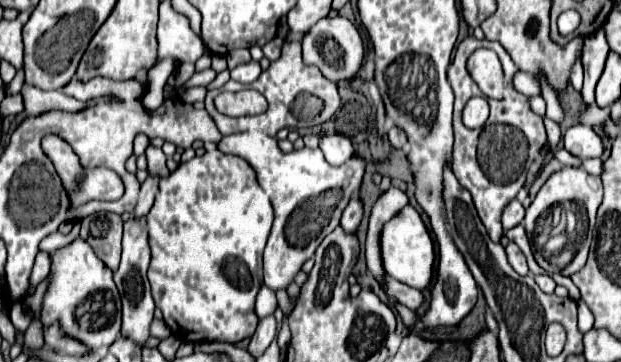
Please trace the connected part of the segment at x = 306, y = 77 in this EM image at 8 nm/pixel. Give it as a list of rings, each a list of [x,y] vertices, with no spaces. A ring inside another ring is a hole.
[[[285,42],[279,60],[271,62],[271,66],[269,66],[267,70],[263,70],[261,76],[259,76],[255,82],[251,82],[251,84],[239,84],[239,82],[235,82],[235,80],[229,80],[223,88],[207,92],[205,108],[207,108],[207,112],[213,116],[217,128],[219,128],[223,134],[237,134],[237,132],[243,132],[243,130],[261,130],[261,132],[265,132],[265,134],[269,134],[269,136],[275,136],[281,128],[299,128],[299,120],[295,120],[293,114],[291,114],[291,102],[295,100],[295,96],[297,96],[299,92],[315,94],[315,96],[319,96],[319,98],[325,102],[323,112],[321,112],[317,118],[313,118],[313,122],[311,122],[313,126],[325,124],[325,122],[331,120],[331,118],[335,116],[335,112],[341,108],[341,98],[339,98],[339,92],[337,92],[337,84],[333,84],[333,82],[329,82],[327,78],[323,78],[321,72],[319,72],[319,68],[313,68],[313,66],[301,62],[301,42]],[[245,88],[255,88],[255,90],[259,90],[259,92],[267,98],[267,102],[269,102],[267,112],[263,112],[263,114],[259,114],[259,116],[239,116],[239,118],[229,118],[229,116],[217,112],[217,108],[215,108],[215,104],[213,104],[213,98],[215,98],[217,94],[221,94],[221,92],[239,92],[239,90],[245,90]]]

